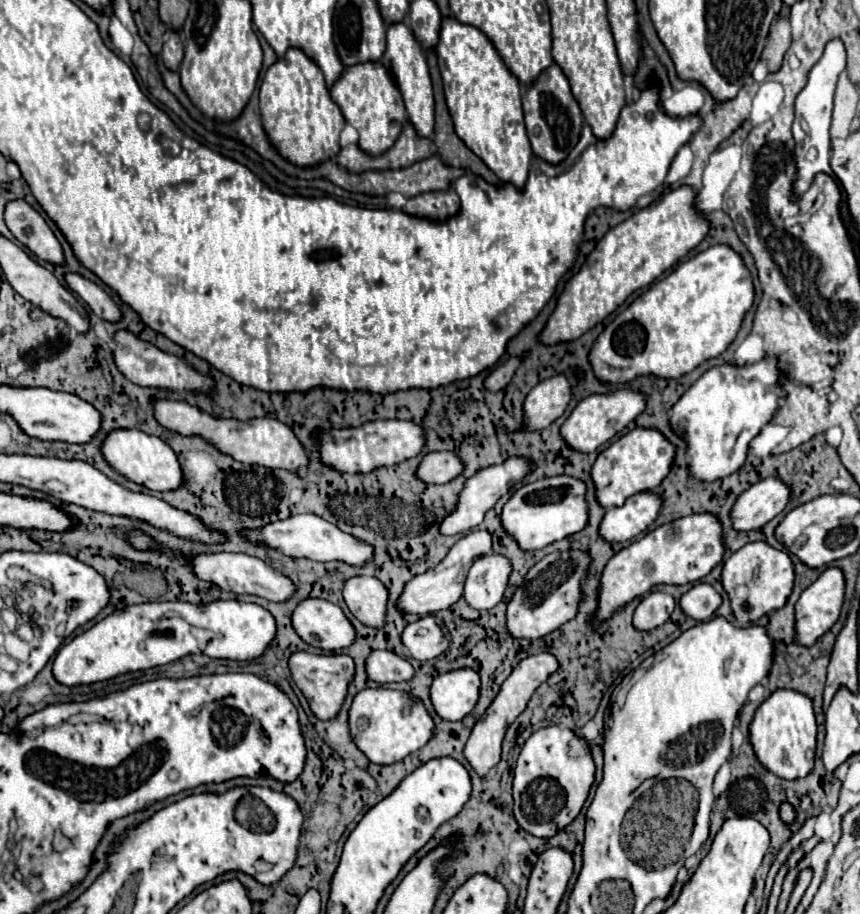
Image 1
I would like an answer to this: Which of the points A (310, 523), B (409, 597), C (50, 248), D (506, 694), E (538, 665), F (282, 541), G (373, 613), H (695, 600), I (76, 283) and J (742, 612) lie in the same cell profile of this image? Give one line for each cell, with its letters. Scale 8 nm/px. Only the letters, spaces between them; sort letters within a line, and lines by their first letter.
A F
B
C
D E
G
H
I
J

